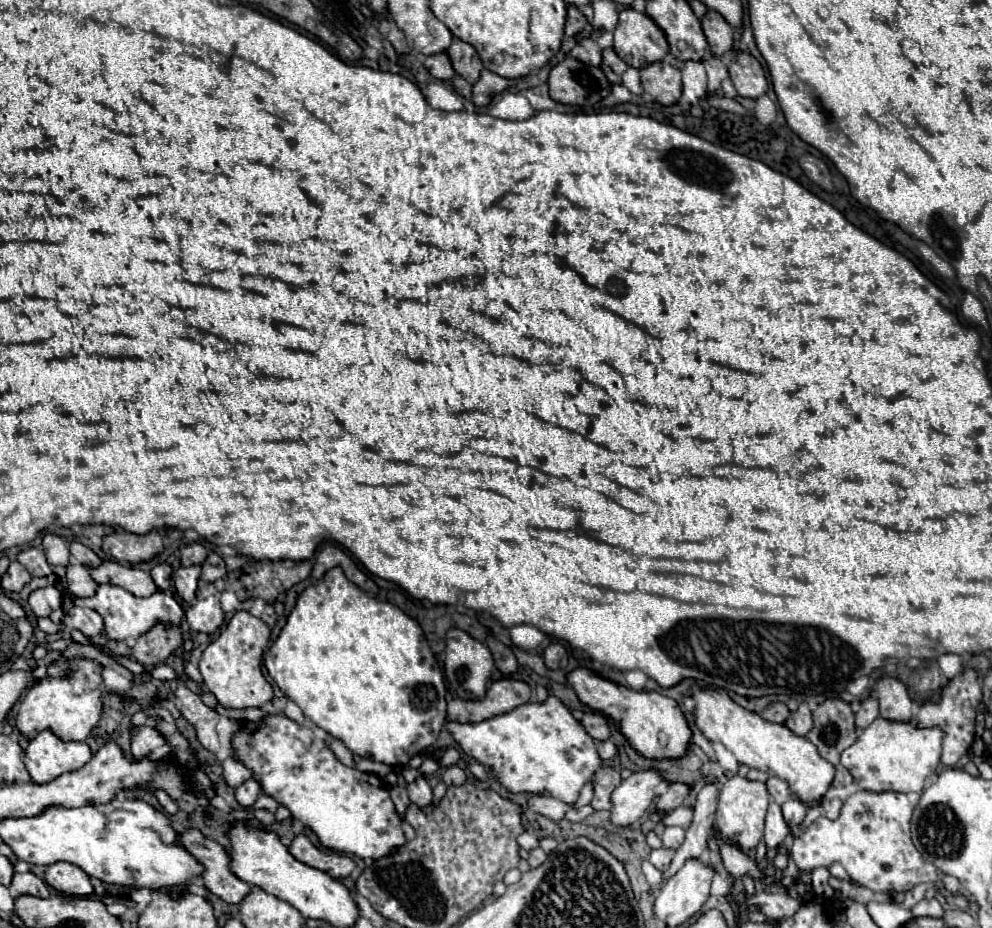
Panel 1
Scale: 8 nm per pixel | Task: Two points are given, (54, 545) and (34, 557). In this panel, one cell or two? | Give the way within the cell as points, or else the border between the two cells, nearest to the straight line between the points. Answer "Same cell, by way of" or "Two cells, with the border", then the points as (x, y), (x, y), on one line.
Two cells, with the border (41, 547), (45, 551), (47, 562), (50, 564), (51, 568)

